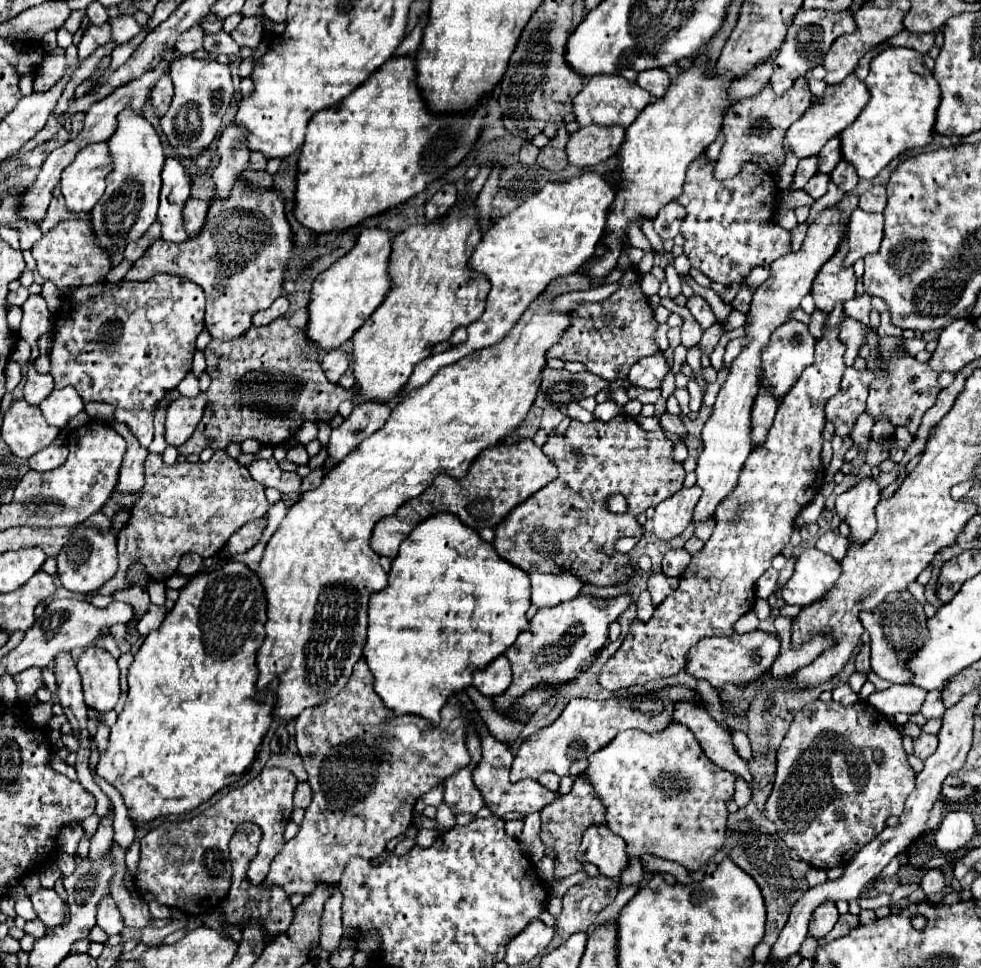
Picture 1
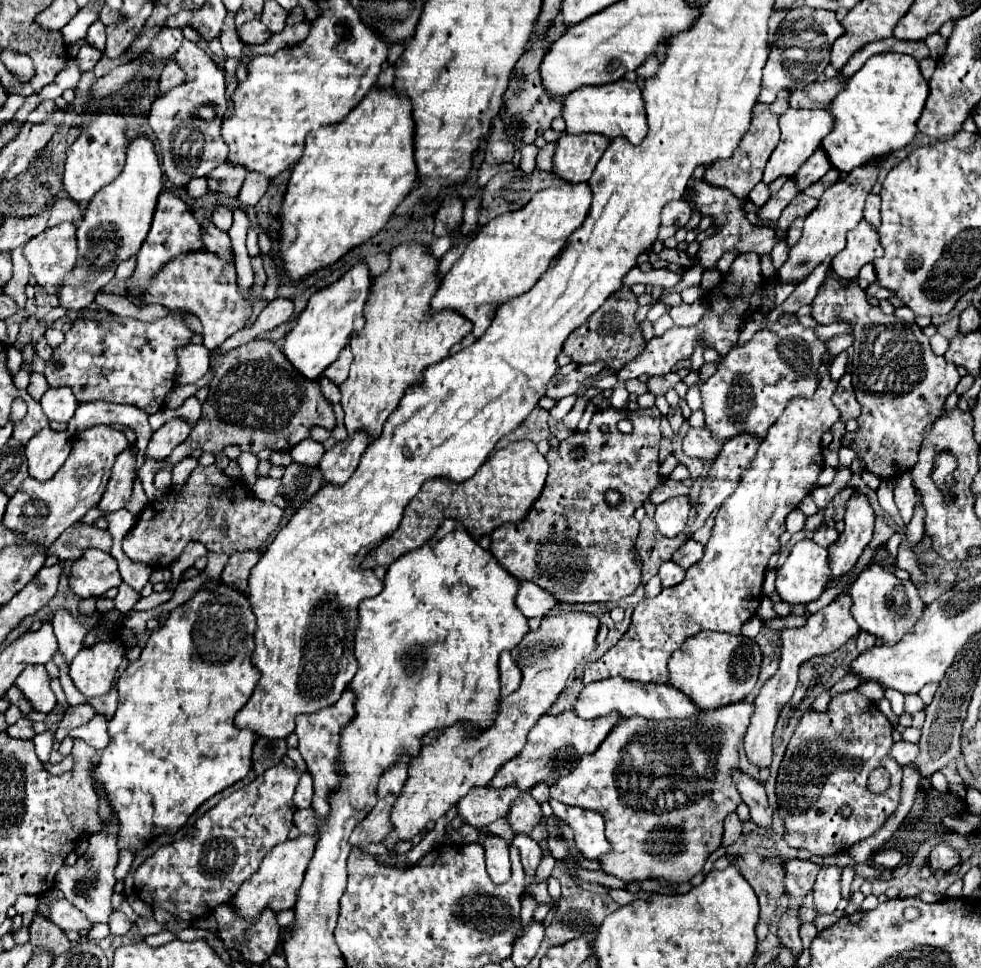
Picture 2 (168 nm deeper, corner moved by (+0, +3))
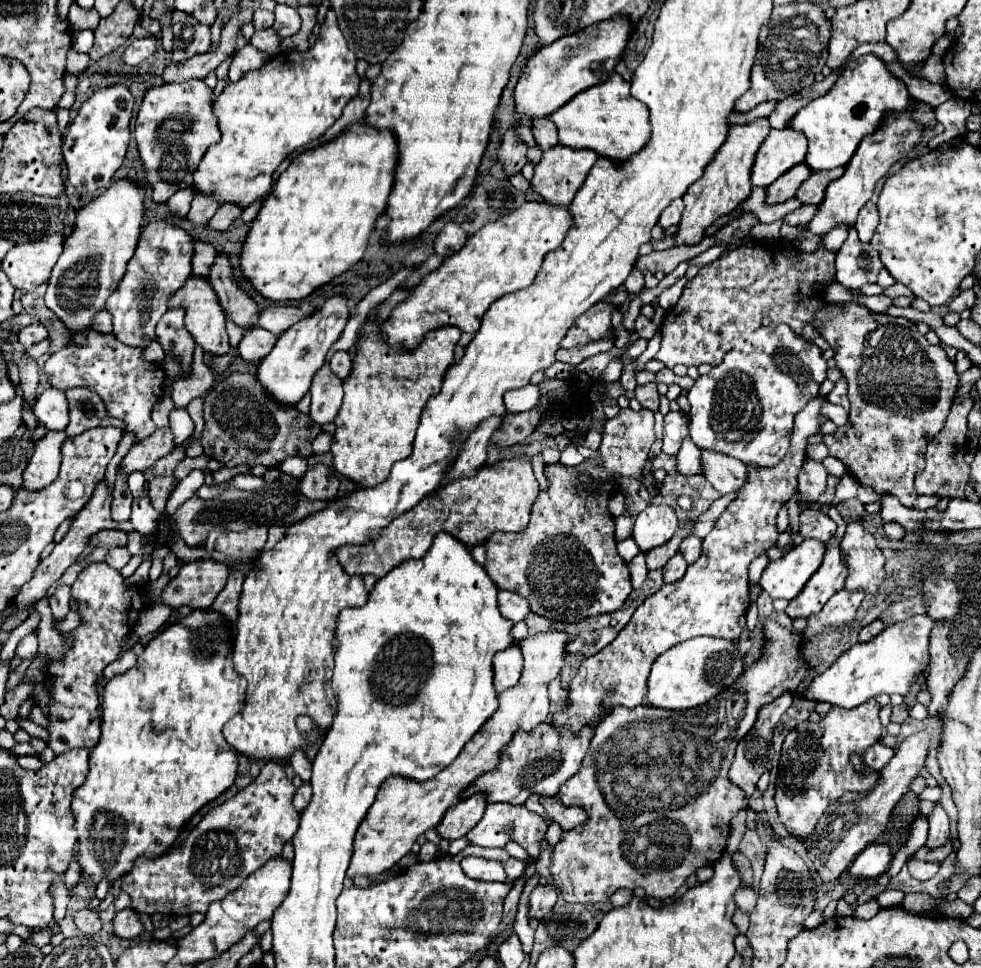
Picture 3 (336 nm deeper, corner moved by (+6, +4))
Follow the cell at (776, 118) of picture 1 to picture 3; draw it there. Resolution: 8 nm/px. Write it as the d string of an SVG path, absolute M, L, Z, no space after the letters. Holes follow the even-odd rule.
M757 118L751 124L733 124L729 130L727 142L721 146L713 162L705 168L705 174L689 186L689 190L683 196L685 210L683 218L679 222L677 230L677 244L697 244L701 242L705 228L709 228L719 216L729 214L741 200L745 200L751 194L751 182L749 174L753 168L753 158L757 156L757 150L761 148L763 138L769 134L769 118Z

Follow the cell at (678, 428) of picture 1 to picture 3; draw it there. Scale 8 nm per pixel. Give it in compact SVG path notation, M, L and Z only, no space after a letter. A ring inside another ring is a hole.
M701 450L701 466L703 476L721 494L737 492L747 478L745 464L737 458L729 458L727 454L717 454L715 450Z

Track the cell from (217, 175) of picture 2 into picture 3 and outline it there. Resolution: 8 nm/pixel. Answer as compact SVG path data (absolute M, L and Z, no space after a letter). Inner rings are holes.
M197 192L191 202L191 210L189 210L187 218L193 224L207 224L213 218L213 214L219 210L219 206L221 206L221 202L217 202L217 198L213 194Z

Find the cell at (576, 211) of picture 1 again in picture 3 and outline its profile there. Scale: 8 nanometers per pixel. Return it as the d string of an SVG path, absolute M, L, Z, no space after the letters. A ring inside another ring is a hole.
M535 200L523 202L521 208L497 222L487 222L477 234L467 238L459 252L445 258L437 270L427 274L411 296L391 312L381 326L387 342L393 348L403 344L405 350L413 350L423 334L437 326L459 326L461 332L475 334L491 302L533 284L543 256L561 246L571 224L573 216L567 208L561 210L561 206Z

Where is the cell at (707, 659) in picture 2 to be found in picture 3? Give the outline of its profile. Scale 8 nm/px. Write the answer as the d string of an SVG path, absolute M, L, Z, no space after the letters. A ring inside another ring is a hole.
M697 636L689 642L683 642L681 646L673 646L673 650L661 654L661 658L653 662L647 682L647 700L651 706L665 710L695 708L733 686L733 682L737 682L743 672L745 664L741 652L737 650L737 640Z

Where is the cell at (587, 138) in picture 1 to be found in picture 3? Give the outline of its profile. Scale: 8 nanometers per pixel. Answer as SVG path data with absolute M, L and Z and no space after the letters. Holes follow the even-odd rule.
M561 144L547 148L541 156L541 162L535 166L535 176L531 180L531 186L537 194L543 196L545 202L551 202L557 206L569 206L597 158L599 154L595 154L595 150L569 150L567 146L561 146Z

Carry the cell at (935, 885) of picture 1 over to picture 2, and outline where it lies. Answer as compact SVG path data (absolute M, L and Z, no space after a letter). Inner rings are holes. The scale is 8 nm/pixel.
M941 841L931 849L929 863L931 863L931 869L937 873L951 871L955 865L959 865L959 853L947 841Z

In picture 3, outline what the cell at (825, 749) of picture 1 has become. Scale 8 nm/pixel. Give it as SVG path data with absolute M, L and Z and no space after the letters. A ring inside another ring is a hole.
M867 700L853 710L841 710L833 706L819 722L801 722L787 734L779 758L775 802L783 826L803 844L809 834L813 834L821 814L831 802L841 798L847 790L863 794L877 786L879 774L871 772L869 768L867 772L857 772L851 764L851 756L857 754L863 758L863 752L881 740L879 708L881 706L875 700Z

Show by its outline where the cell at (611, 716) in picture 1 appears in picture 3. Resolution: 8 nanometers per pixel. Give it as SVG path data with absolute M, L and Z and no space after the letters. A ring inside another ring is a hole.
M545 722L531 732L517 730L511 744L503 752L503 758L499 766L481 778L477 778L463 794L471 796L475 792L485 792L489 802L509 802L509 804L523 804L529 798L529 792L541 794L541 796L557 796L559 786L573 776L581 768L581 760L589 750L589 742L593 738L593 726L581 728L579 734L571 732L569 728L555 726L551 722Z

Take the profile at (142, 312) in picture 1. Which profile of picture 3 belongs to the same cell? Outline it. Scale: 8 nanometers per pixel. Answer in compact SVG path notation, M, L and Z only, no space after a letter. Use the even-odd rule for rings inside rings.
M97 330L71 334L61 350L51 354L45 362L45 376L49 384L61 392L83 386L97 392L105 402L109 416L121 418L127 424L127 432L135 432L137 440L153 434L155 424L151 410L163 396L165 372L157 362L145 360L145 348L125 346L117 342L113 334L101 334Z

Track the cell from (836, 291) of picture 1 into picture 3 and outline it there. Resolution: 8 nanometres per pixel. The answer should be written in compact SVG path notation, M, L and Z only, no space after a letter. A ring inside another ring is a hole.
M829 302L815 312L813 324L835 350L835 362L847 378L851 400L849 422L823 440L829 446L829 454L839 458L859 484L867 484L879 494L893 494L911 508L917 500L913 476L925 468L925 446L945 424L955 398L959 382L955 366L949 362L945 350L931 346L913 322L873 312L859 302Z

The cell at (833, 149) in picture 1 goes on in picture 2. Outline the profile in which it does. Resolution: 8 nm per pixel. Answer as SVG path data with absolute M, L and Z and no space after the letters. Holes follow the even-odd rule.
M817 149L799 169L795 175L791 175L791 179L797 185L797 191L803 191L807 185L815 183L821 179L823 173L827 173L831 169L831 163L827 163L827 155L823 155L821 149Z

